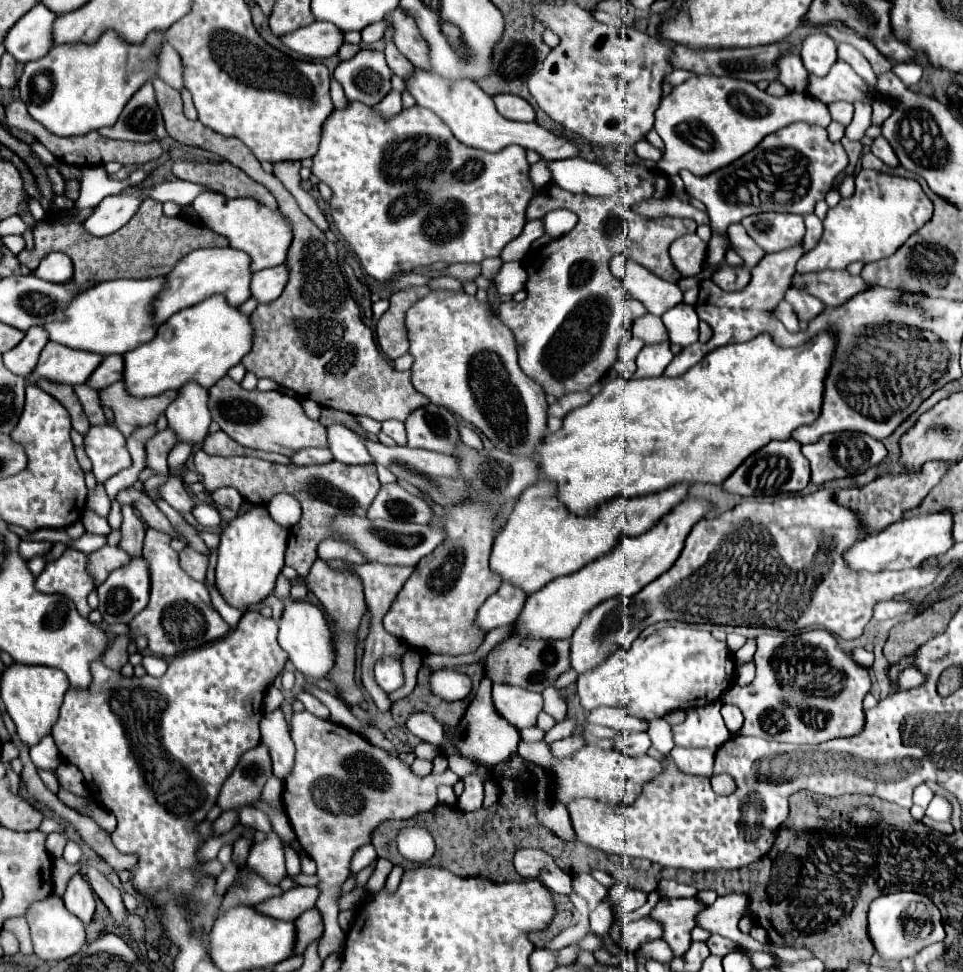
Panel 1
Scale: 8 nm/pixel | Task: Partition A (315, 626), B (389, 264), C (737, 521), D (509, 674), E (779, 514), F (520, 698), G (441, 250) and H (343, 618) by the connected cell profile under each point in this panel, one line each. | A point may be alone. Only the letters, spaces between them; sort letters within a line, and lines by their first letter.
A
B G
C E
D
F
H

